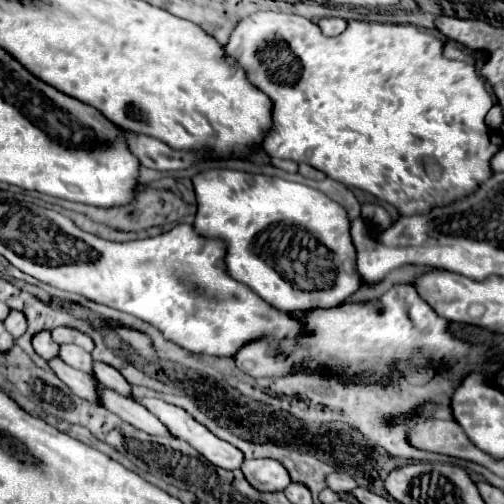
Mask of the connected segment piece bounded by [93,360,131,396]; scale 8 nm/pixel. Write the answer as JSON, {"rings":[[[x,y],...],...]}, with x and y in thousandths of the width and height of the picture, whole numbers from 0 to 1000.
{"rings":[[[185,714],[185,742],[188,742],[188,750],[192,750],[196,758],[204,758],[208,766],[224,770],[228,778],[236,778],[236,782],[244,782],[244,786],[256,786],[256,778],[260,778],[256,758],[252,758],[228,730],[220,730],[216,722],[204,722],[204,718],[196,718],[196,714]]]}

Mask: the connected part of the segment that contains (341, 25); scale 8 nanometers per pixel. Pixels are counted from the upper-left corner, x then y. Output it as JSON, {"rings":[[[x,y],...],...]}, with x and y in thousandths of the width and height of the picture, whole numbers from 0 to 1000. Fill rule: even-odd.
{"rings":[[[637,36],[633,56],[645,71],[673,71],[688,56],[688,44],[677,36]]]}

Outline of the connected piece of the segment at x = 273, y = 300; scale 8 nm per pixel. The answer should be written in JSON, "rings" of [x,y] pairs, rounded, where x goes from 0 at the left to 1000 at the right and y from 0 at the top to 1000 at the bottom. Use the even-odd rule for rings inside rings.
{"rings":[[[411,333],[383,349],[383,377],[391,393],[391,425],[383,452],[407,472],[435,472],[446,492],[450,544],[498,571],[514,591],[562,619],[593,619],[605,611],[657,611],[681,603],[716,567],[716,548],[704,524],[704,492],[692,468],[692,429],[685,413],[633,377],[542,353],[526,345],[498,345],[462,333]],[[558,544],[585,544],[609,552],[613,575],[593,575]]]}

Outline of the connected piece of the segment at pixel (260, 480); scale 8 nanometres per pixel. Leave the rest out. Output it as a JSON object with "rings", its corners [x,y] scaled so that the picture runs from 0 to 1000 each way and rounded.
{"rings":[[[514,909],[514,913],[486,913],[482,940],[498,956],[502,968],[522,976],[554,976],[565,972],[577,956],[573,937],[542,909]]]}

